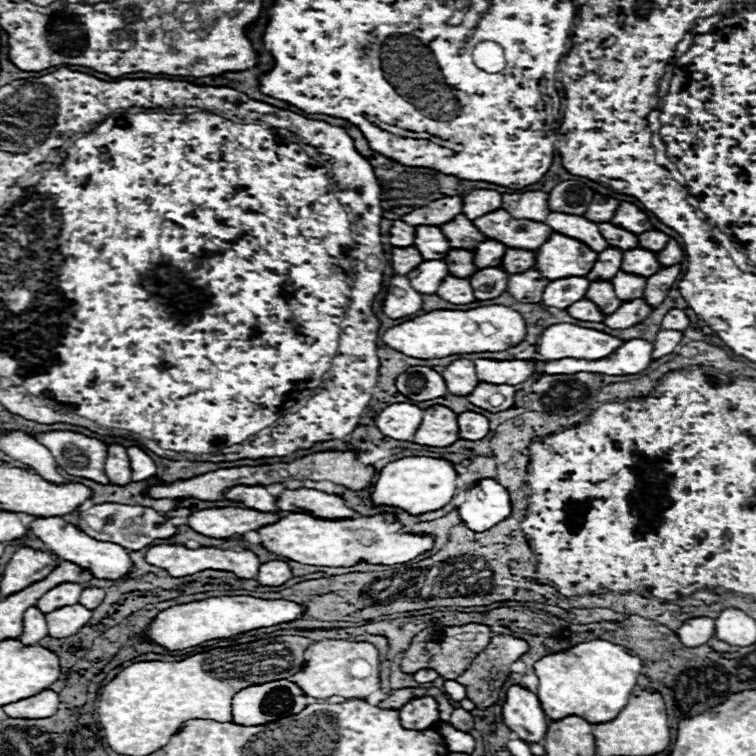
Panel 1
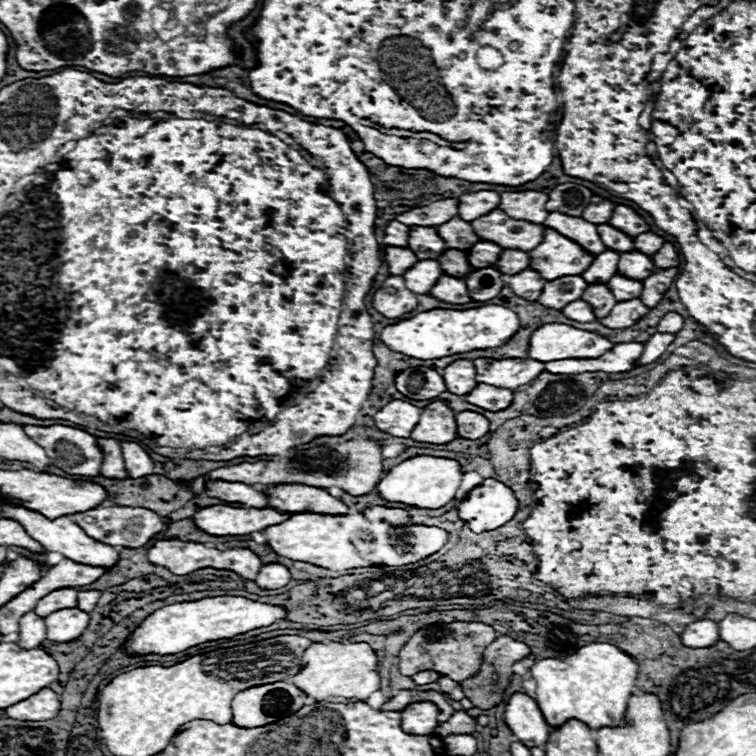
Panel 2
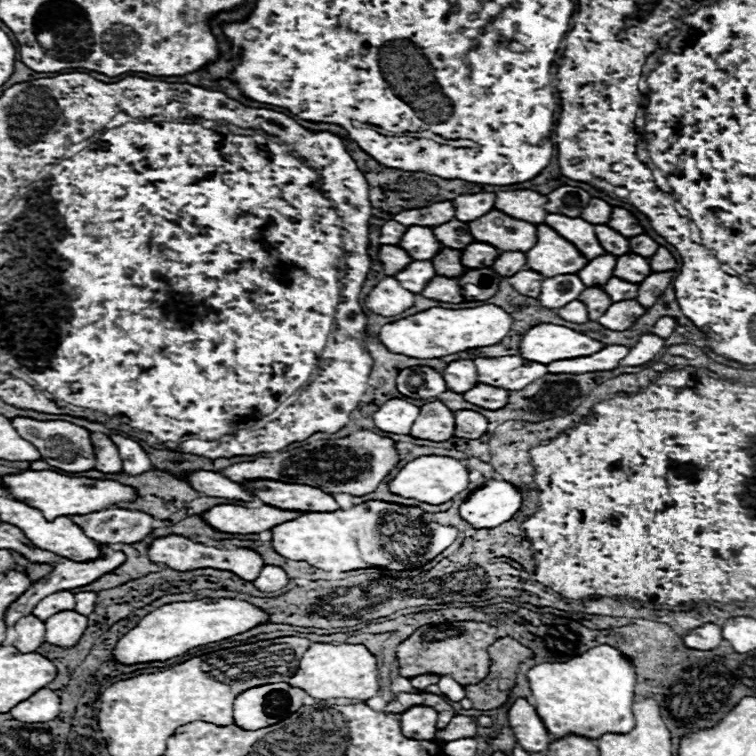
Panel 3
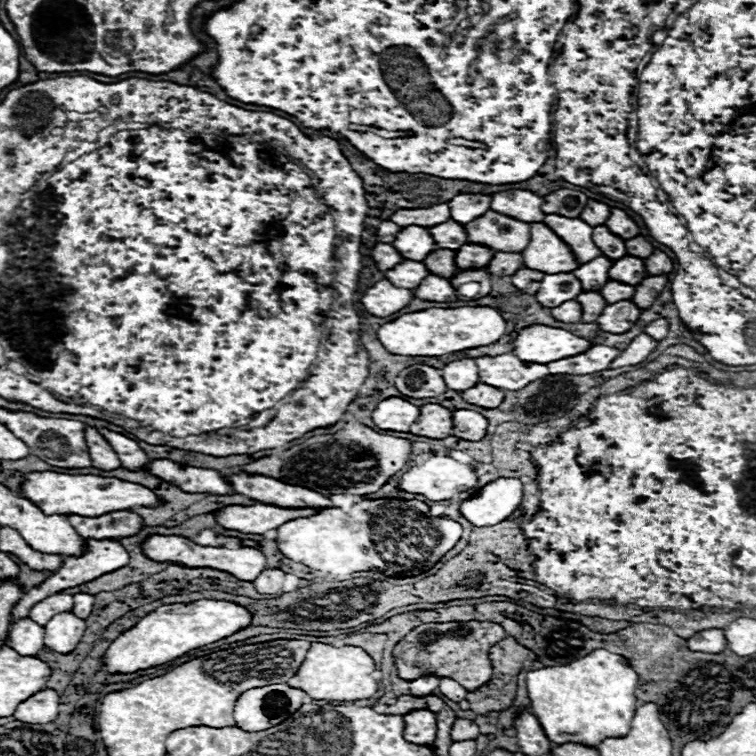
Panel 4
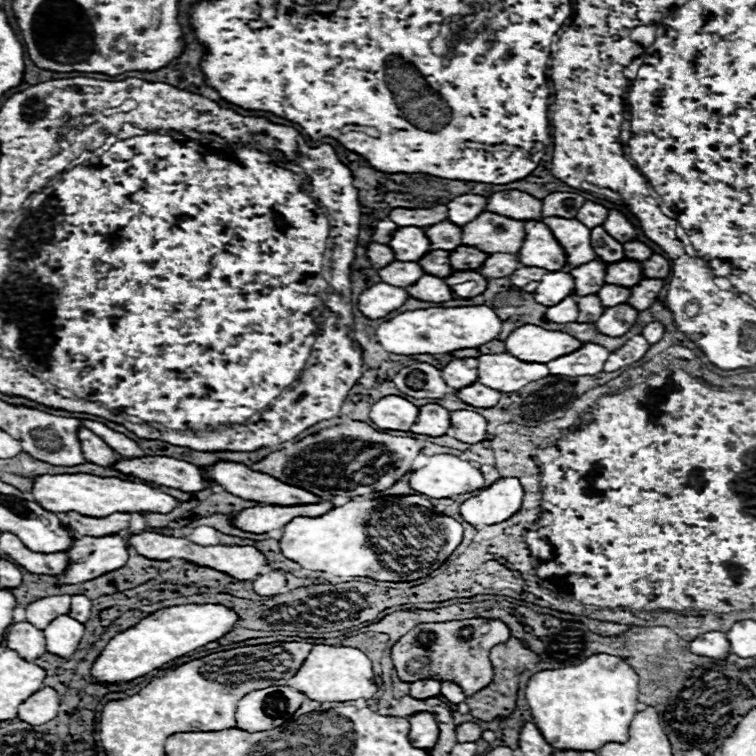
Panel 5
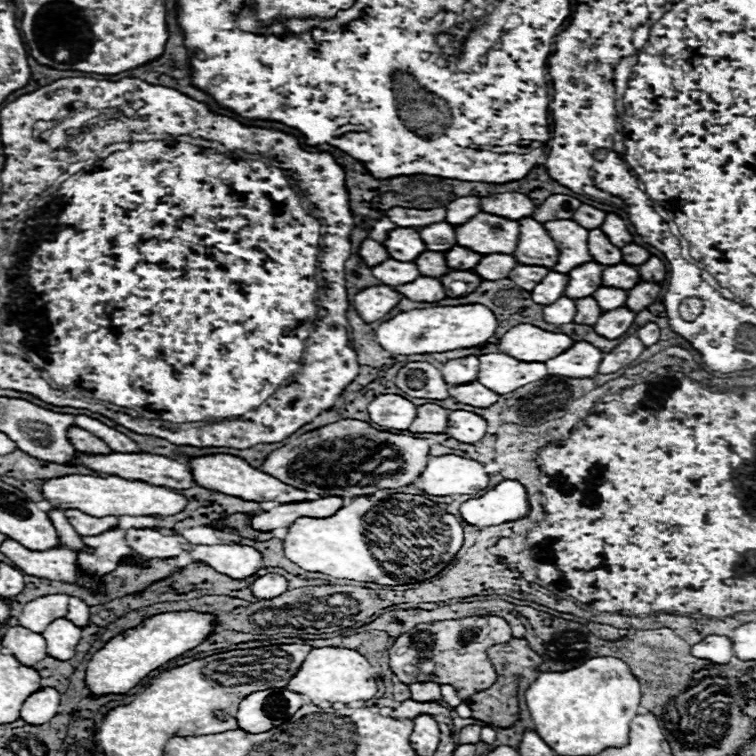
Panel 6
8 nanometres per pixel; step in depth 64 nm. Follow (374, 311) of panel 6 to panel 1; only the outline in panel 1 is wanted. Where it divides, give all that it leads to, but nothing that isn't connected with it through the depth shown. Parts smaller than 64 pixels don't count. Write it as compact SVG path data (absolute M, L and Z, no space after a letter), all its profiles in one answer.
M394 276L384 296L384 314L392 320L412 316L422 308L422 294L410 286L406 276Z

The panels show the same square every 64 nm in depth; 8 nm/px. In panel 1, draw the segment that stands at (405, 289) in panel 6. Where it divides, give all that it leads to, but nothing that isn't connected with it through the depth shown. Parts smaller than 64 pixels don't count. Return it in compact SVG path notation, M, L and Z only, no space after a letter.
M458 278L458 280L444 280L436 292L442 300L452 302L452 304L470 304L474 302L474 290L468 278Z

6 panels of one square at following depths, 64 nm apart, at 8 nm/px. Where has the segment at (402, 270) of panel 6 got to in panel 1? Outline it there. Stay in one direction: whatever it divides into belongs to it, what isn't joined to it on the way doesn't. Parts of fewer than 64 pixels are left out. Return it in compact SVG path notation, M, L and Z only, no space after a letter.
M424 260L418 268L414 268L408 278L410 284L414 288L418 288L420 294L436 294L438 284L442 282L442 278L446 278L448 266L444 264L444 260Z

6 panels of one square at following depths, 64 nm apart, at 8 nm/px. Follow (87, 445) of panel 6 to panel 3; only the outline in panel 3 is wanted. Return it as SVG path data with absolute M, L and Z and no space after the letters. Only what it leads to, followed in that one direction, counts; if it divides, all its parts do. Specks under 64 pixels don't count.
M92 432L90 438L94 444L94 454L96 454L96 470L104 474L120 474L122 458L116 444L106 434L98 434L98 432Z

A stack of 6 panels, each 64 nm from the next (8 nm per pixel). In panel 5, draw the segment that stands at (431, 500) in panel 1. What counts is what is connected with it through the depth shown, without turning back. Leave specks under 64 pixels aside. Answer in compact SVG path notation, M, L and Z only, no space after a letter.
M450 454L432 456L430 462L408 476L408 484L428 498L450 498L484 488L482 472L466 460Z

